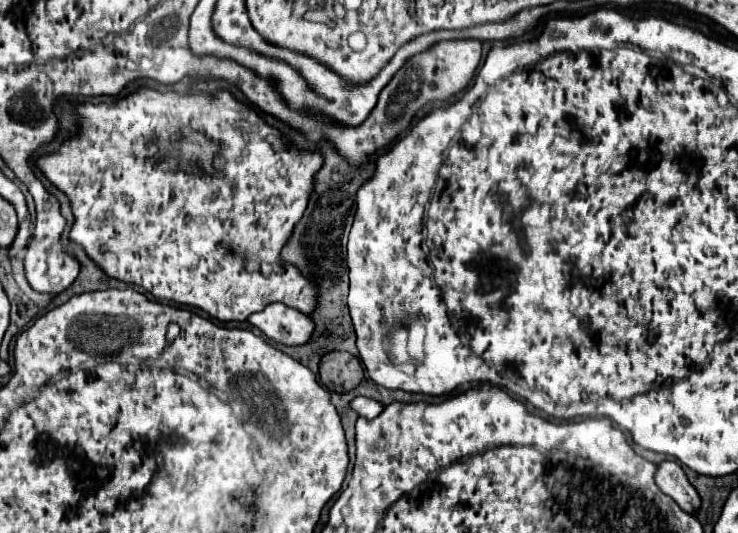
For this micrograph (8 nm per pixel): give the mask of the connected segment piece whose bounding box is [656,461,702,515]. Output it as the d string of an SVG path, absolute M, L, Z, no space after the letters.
M664 461L658 465L656 471L656 483L658 487L670 495L686 513L694 515L700 509L700 495L688 481L686 473L676 461Z

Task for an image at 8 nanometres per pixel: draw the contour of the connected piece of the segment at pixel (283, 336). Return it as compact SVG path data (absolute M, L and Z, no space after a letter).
M284 303L268 305L266 309L250 315L248 321L266 337L284 345L304 345L314 335L314 321L310 321L310 317L302 311Z

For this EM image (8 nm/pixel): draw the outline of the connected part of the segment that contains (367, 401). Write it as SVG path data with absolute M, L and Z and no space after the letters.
M356 397L356 399L352 401L352 409L354 409L358 415L362 415L362 417L372 419L372 417L376 417L378 413L382 413L384 405L382 405L380 401L370 399L370 397Z

